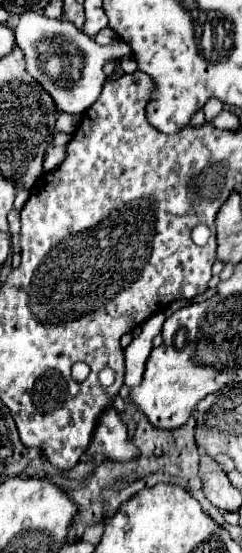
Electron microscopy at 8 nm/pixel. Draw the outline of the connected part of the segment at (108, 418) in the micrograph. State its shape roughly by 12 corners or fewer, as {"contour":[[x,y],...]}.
{"contour":[[111,407],[103,413],[91,457],[135,461],[141,451],[131,443],[127,425]]}

